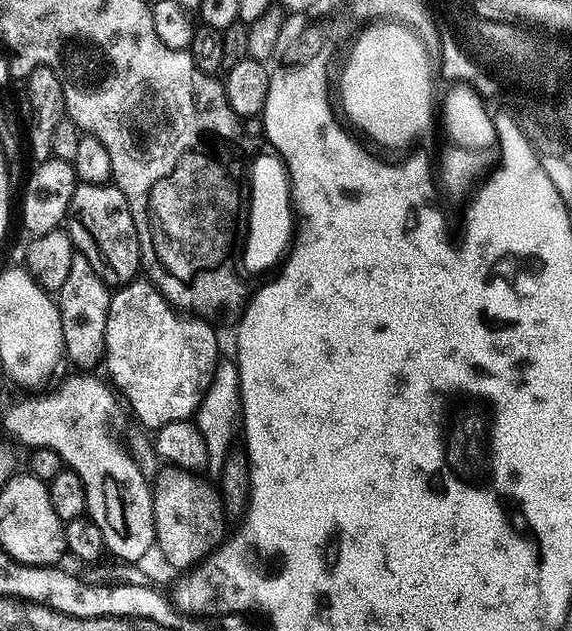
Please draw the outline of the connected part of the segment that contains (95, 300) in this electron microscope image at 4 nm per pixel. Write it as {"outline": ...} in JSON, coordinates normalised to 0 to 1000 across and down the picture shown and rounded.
{"outline":[[[131,403],[124,409],[124,428],[117,441],[110,445],[110,453],[96,464],[98,482],[101,485],[103,504],[108,506],[110,542],[114,544],[112,563],[128,577],[136,577],[136,585],[163,586],[178,575],[184,563],[184,531],[187,529],[187,491],[191,490],[191,471],[194,468],[192,452],[182,450],[166,434],[166,422],[152,415],[152,409],[140,403]]]}

